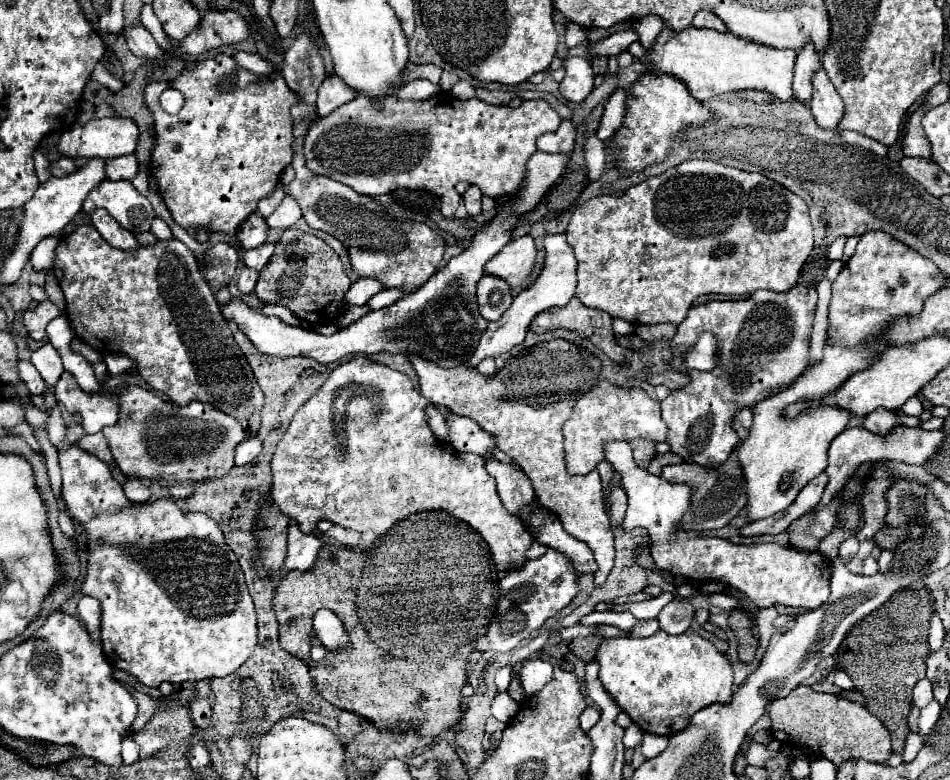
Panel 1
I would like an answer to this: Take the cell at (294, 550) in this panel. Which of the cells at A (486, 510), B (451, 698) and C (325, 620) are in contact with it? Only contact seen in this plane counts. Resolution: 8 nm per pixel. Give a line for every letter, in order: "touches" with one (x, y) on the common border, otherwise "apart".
A: touches (300, 528)
B: touches (314, 564)
C: apart

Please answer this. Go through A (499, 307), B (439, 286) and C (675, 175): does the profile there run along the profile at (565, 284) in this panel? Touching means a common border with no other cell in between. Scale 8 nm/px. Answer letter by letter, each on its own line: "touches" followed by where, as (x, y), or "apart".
A: touches (503, 313)
B: touches (477, 343)
C: touches (576, 261)

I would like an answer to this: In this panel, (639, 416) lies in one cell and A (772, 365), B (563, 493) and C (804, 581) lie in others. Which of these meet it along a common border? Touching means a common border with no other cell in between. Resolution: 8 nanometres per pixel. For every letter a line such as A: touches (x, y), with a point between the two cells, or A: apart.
A: touches (663, 421)
B: touches (563, 436)
C: touches (611, 441)

